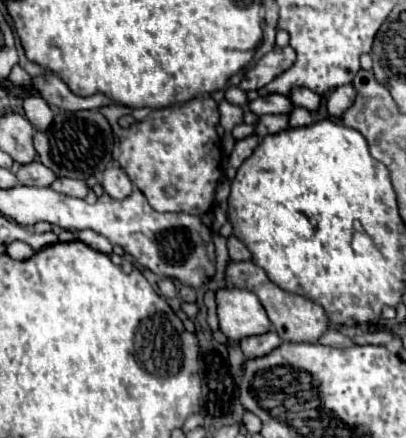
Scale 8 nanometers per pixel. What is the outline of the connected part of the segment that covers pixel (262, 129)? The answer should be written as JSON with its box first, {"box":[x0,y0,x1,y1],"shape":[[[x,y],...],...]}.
{"box":[255,114,289,138],"shape":[[[283,114],[261,116],[259,122],[257,122],[257,126],[255,126],[255,134],[259,138],[263,138],[263,136],[269,136],[269,134],[277,134],[281,130],[287,130],[289,128],[287,120],[289,120],[289,116],[283,116]]]}

